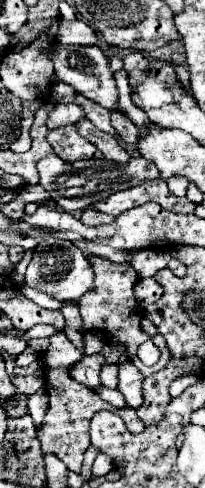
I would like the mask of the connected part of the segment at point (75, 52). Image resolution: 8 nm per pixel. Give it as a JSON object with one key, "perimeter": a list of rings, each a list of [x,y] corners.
{"perimeter":[[[56,45],[56,49],[52,49],[50,59],[52,59],[52,63],[54,63],[56,75],[58,75],[64,83],[72,85],[80,95],[92,99],[94,103],[98,103],[100,107],[104,107],[104,109],[108,109],[108,111],[120,111],[120,113],[124,113],[124,111],[118,107],[118,89],[116,89],[114,73],[110,71],[110,59],[104,55],[104,51],[102,51],[100,47],[94,47],[94,45],[92,45],[92,47],[66,47],[66,45]]]}

